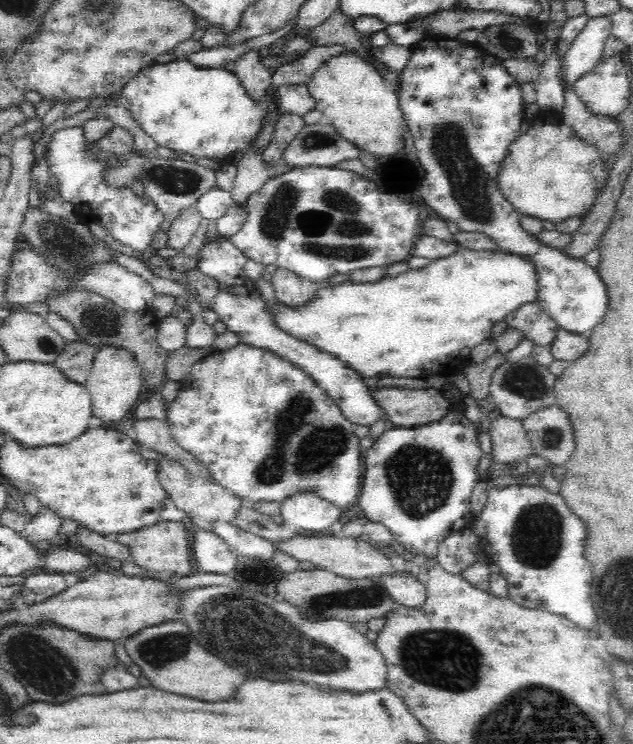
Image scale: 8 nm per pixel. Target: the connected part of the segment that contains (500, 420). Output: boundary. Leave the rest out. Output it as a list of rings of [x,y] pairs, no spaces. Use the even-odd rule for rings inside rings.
[[[500,416],[491,421],[489,434],[492,444],[491,456],[496,463],[505,466],[519,464],[528,456],[534,455],[534,447],[528,441],[520,420]]]

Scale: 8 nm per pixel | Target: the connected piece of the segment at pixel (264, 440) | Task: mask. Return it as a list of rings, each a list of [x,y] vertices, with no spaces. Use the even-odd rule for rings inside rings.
[[[240,343],[234,348],[225,351],[213,351],[208,356],[201,358],[190,371],[190,374],[180,382],[178,396],[167,413],[166,424],[177,444],[193,454],[197,460],[203,463],[212,476],[212,480],[224,488],[230,489],[238,498],[252,505],[256,502],[284,502],[286,498],[302,492],[314,492],[322,500],[330,502],[341,511],[355,504],[359,498],[361,488],[360,476],[364,461],[360,453],[360,438],[354,434],[355,425],[342,415],[340,408],[327,392],[320,388],[313,378],[310,378],[303,370],[294,366],[288,359],[280,358],[269,350],[258,349],[247,344]]]

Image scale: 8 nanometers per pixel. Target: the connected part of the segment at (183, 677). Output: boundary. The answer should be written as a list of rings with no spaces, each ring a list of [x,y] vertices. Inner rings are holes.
[[[179,619],[176,622],[168,621],[144,628],[142,632],[122,642],[132,662],[140,668],[141,674],[154,686],[168,692],[220,702],[220,698],[232,698],[236,694],[238,686],[242,684],[242,676],[245,676],[220,658],[206,654],[202,647],[194,642],[194,637]]]

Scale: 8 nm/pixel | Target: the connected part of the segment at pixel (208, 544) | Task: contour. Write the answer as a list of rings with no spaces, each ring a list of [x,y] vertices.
[[[197,529],[193,550],[202,573],[228,574],[238,562],[238,554],[216,533]]]

